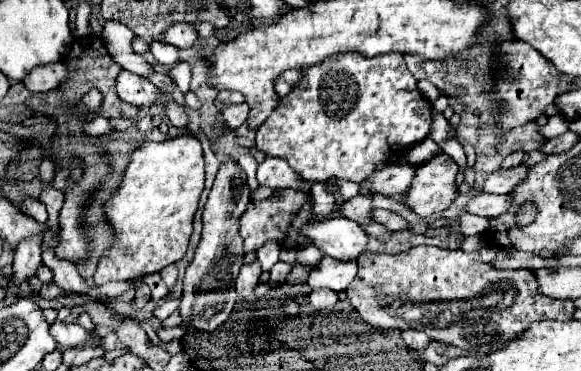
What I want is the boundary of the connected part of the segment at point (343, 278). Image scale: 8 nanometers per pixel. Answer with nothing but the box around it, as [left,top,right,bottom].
[308,256,356,292]

